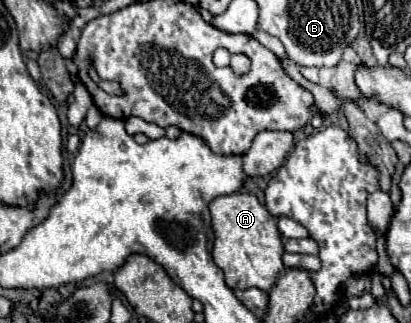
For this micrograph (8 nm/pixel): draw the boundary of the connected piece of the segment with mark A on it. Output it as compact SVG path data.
M232 193L216 197L210 203L212 227L214 227L214 263L224 271L226 285L230 289L248 289L258 287L262 291L270 291L284 271L282 255L284 243L282 233L278 229L278 219L274 219L268 209L250 193Z

